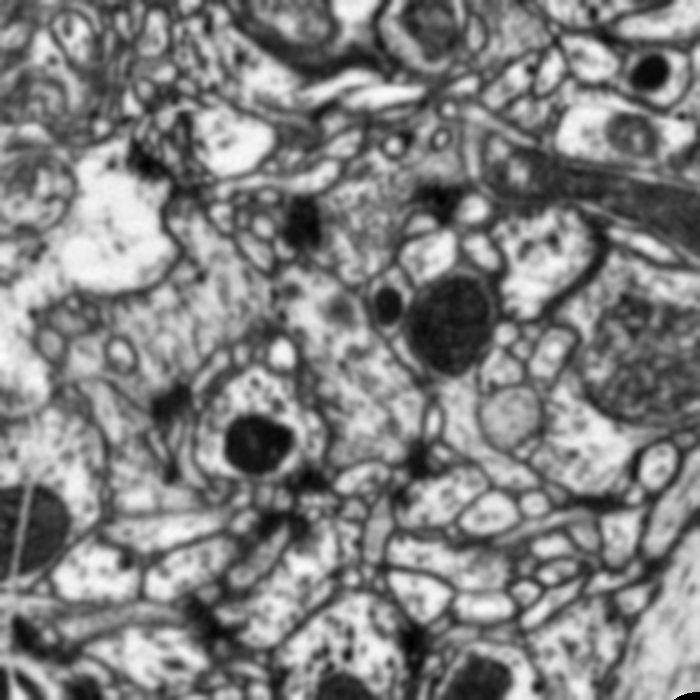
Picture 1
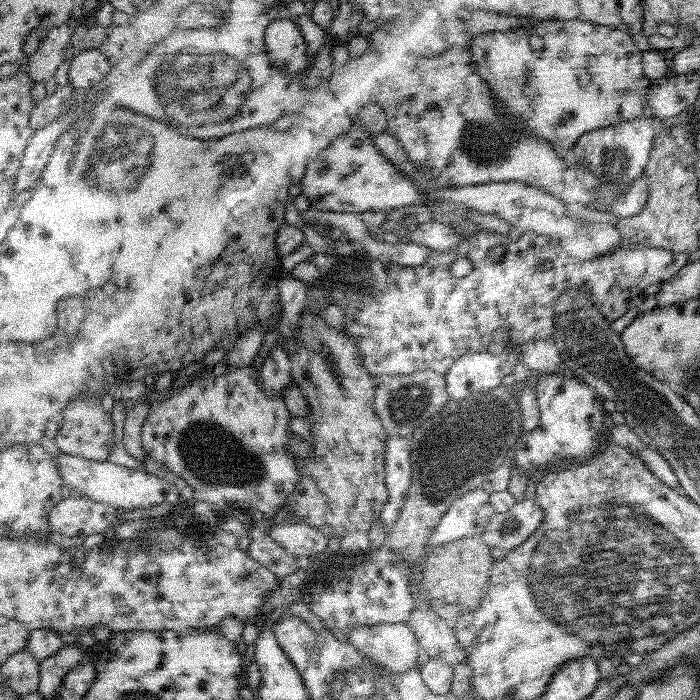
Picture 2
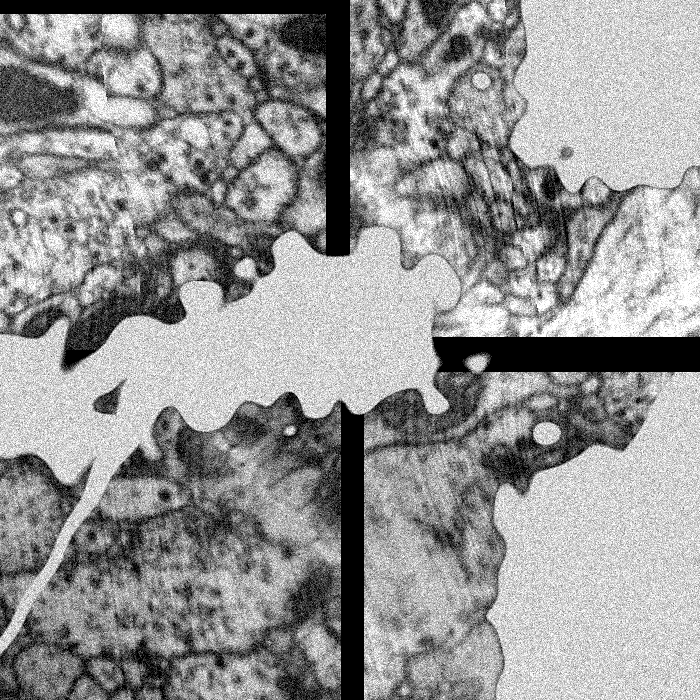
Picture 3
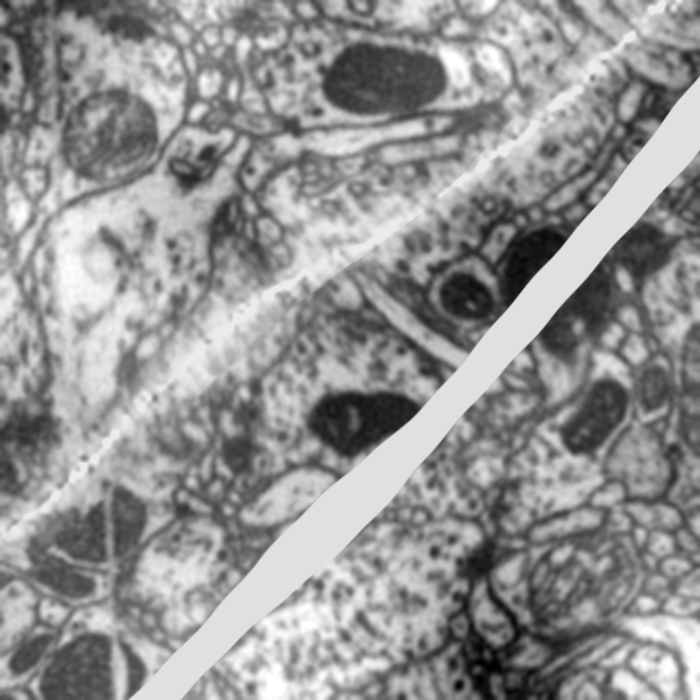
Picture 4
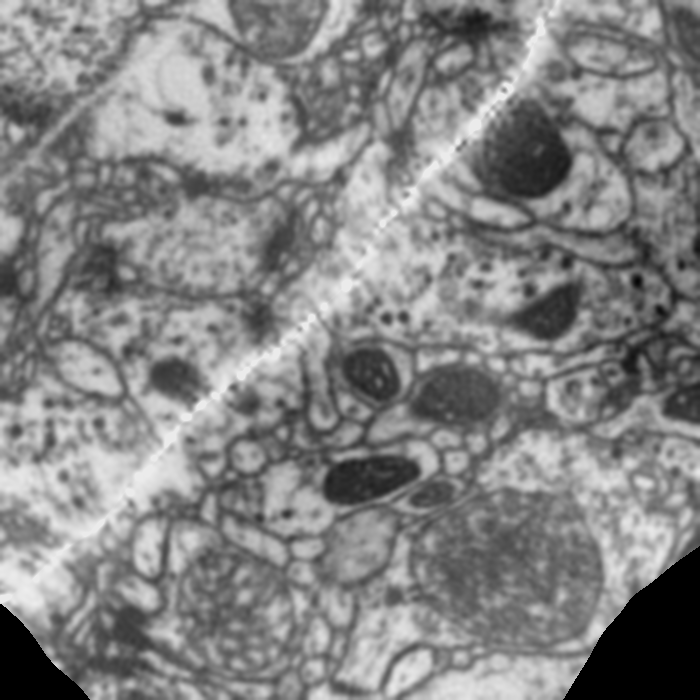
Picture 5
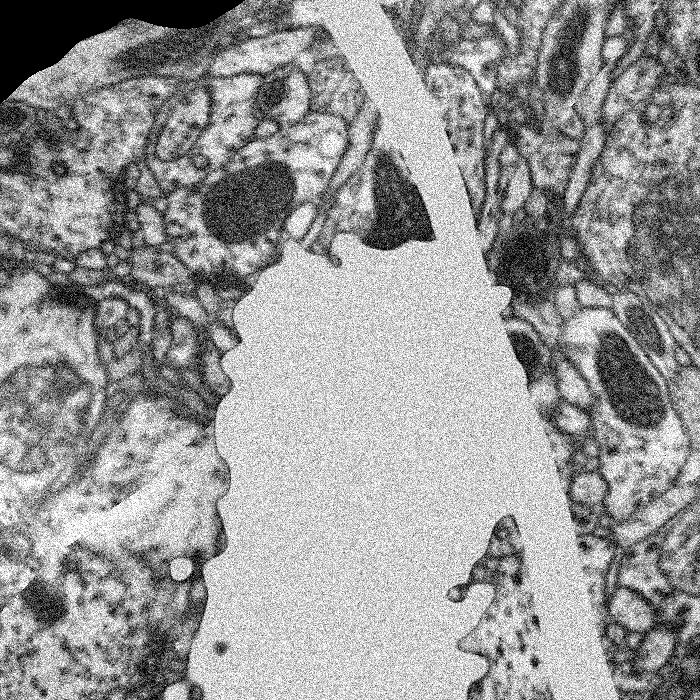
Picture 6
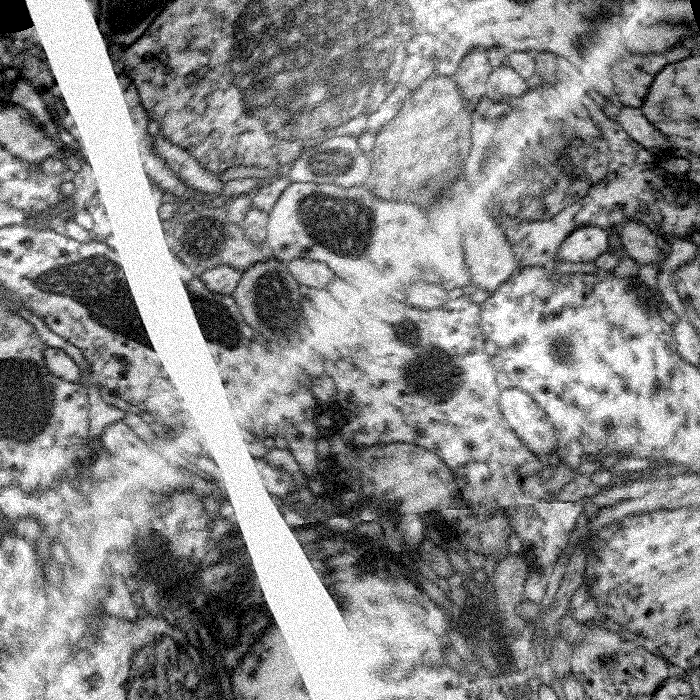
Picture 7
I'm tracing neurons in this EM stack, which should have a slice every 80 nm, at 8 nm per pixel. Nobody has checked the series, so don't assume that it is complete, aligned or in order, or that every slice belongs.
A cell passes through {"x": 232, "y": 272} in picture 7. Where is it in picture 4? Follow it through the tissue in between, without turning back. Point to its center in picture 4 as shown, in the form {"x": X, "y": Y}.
{"x": 503, "y": 235}

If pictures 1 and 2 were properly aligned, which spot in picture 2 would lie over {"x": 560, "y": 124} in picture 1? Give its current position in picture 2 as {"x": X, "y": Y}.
{"x": 640, "y": 316}

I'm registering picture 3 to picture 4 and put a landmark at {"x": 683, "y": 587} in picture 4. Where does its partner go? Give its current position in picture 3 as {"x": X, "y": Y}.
{"x": 523, "y": 282}

